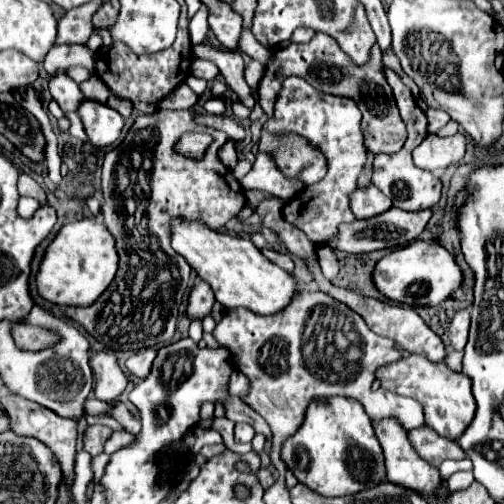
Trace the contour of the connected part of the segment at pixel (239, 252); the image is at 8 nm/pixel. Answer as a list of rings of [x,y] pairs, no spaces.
[[[182,217],[174,219],[170,233],[172,249],[190,263],[200,279],[206,279],[206,283],[210,283],[216,301],[224,307],[246,307],[258,315],[272,315],[290,303],[296,291],[294,277],[270,263],[250,239],[232,237],[206,227],[198,219],[188,221]]]

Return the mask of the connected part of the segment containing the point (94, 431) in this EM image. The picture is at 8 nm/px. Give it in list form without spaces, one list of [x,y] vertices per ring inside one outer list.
[[[90,425],[84,433],[84,449],[90,453],[90,455],[98,455],[102,453],[102,445],[104,441],[110,437],[112,429],[108,427],[102,427],[102,425]]]

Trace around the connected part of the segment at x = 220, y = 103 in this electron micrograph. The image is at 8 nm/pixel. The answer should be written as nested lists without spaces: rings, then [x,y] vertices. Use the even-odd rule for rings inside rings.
[[[211,97],[205,104],[204,109],[213,115],[222,115],[226,111],[226,104],[221,97]]]

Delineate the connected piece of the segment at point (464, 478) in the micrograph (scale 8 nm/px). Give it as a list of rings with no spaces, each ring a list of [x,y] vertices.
[[[468,471],[468,473],[454,473],[454,475],[446,481],[446,485],[448,485],[448,491],[454,493],[454,491],[460,491],[460,489],[466,489],[472,481],[474,481],[472,471]]]

